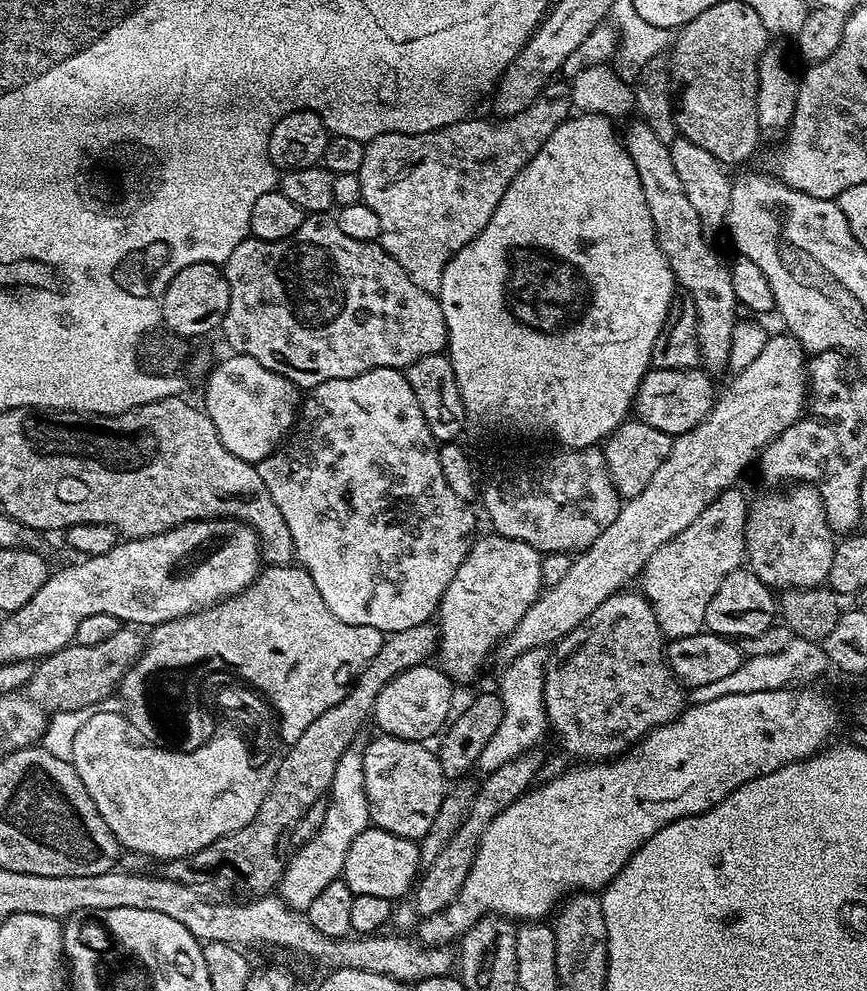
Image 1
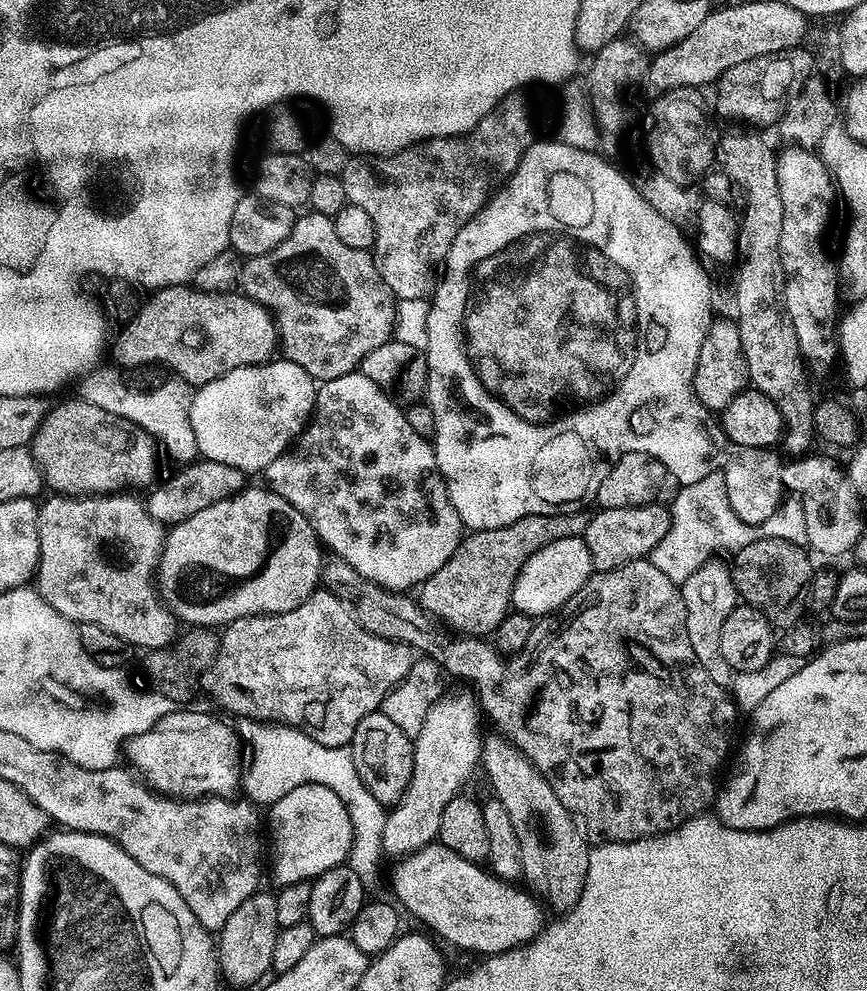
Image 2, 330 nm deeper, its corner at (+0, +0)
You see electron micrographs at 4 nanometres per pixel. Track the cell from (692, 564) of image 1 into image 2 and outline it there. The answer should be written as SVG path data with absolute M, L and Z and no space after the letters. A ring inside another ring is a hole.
M711 558L704 565L690 575L690 578L682 584L684 593L684 605L686 606L686 634L690 634L690 647L694 650L694 658L718 682L718 686L731 689L733 670L722 658L720 647L722 646L722 625L726 618L730 618L732 611L738 606L738 593L732 581L732 569L720 558Z

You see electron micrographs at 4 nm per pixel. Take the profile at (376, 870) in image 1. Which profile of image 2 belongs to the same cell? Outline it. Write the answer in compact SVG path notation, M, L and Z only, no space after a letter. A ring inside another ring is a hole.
M433 842L410 852L397 864L392 888L399 907L421 920L429 933L437 932L456 948L495 954L531 944L542 931L541 905L531 891L523 892L515 883L499 880L487 867L462 858L442 843Z

